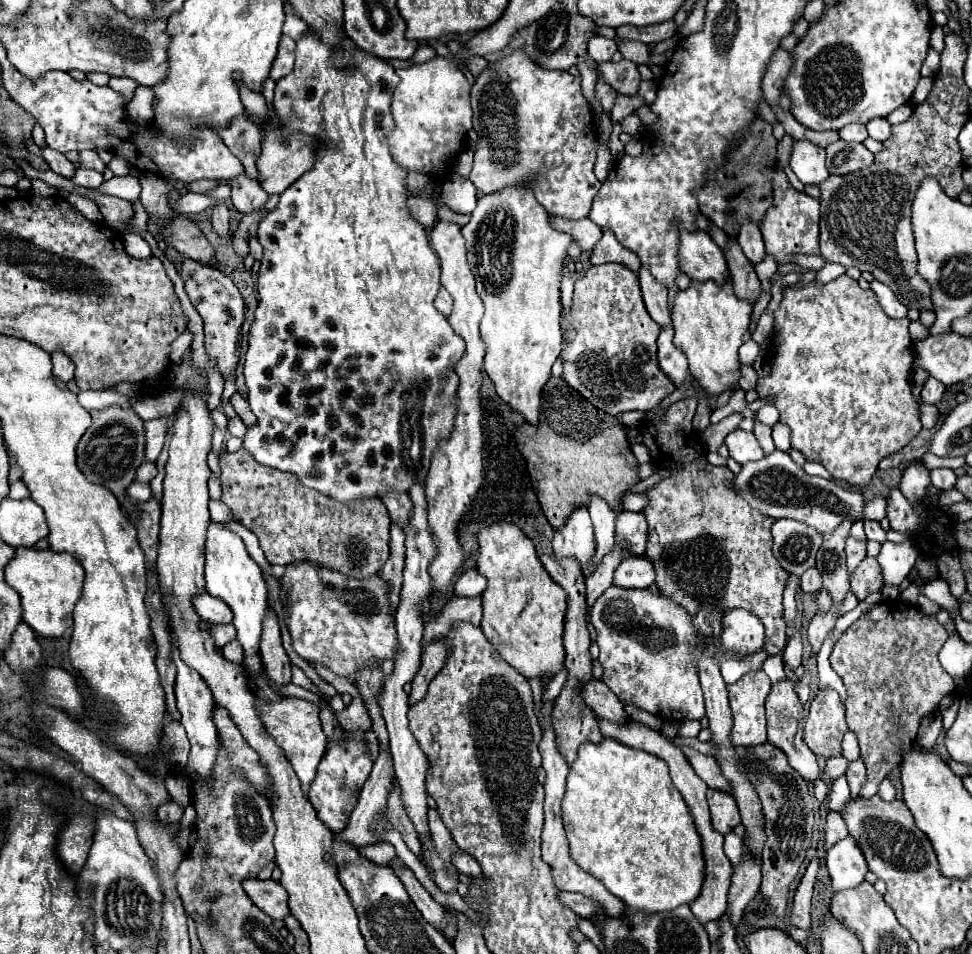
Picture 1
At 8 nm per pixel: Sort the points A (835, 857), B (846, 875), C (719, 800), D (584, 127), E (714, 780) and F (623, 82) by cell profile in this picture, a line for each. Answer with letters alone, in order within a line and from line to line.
A B
C
D
E
F

